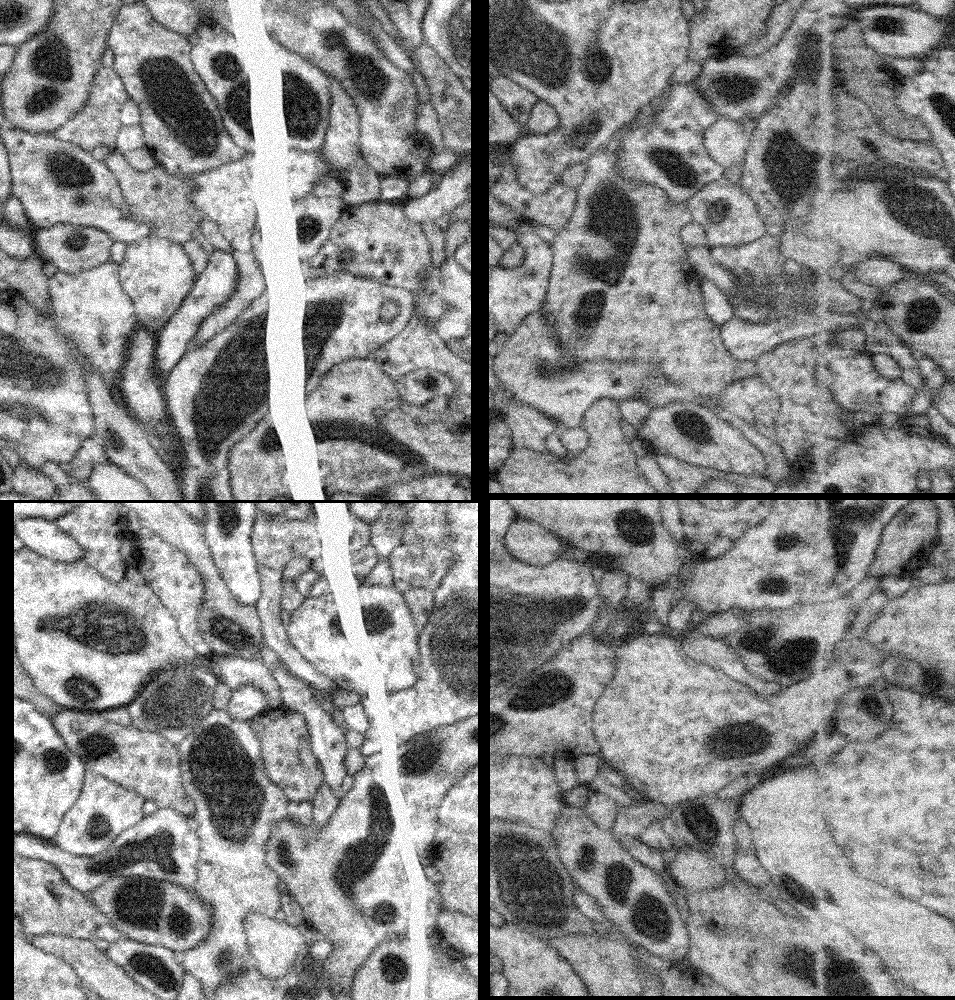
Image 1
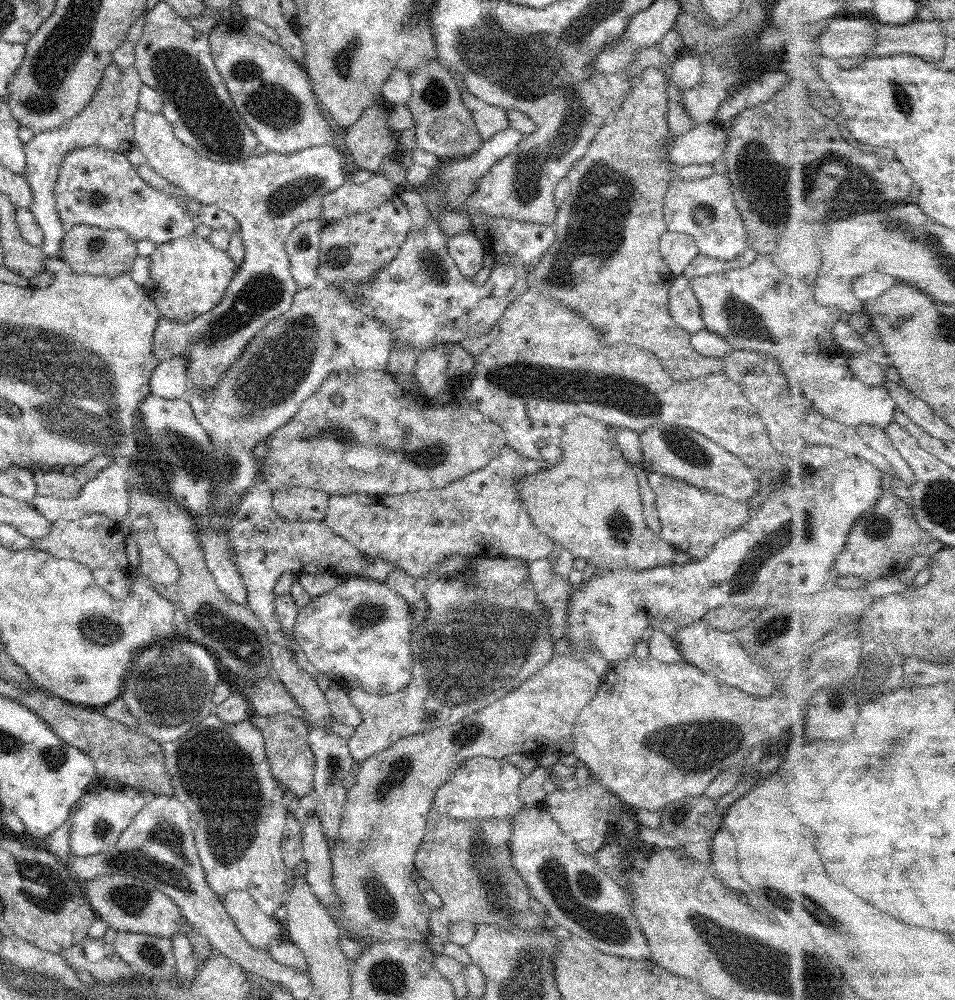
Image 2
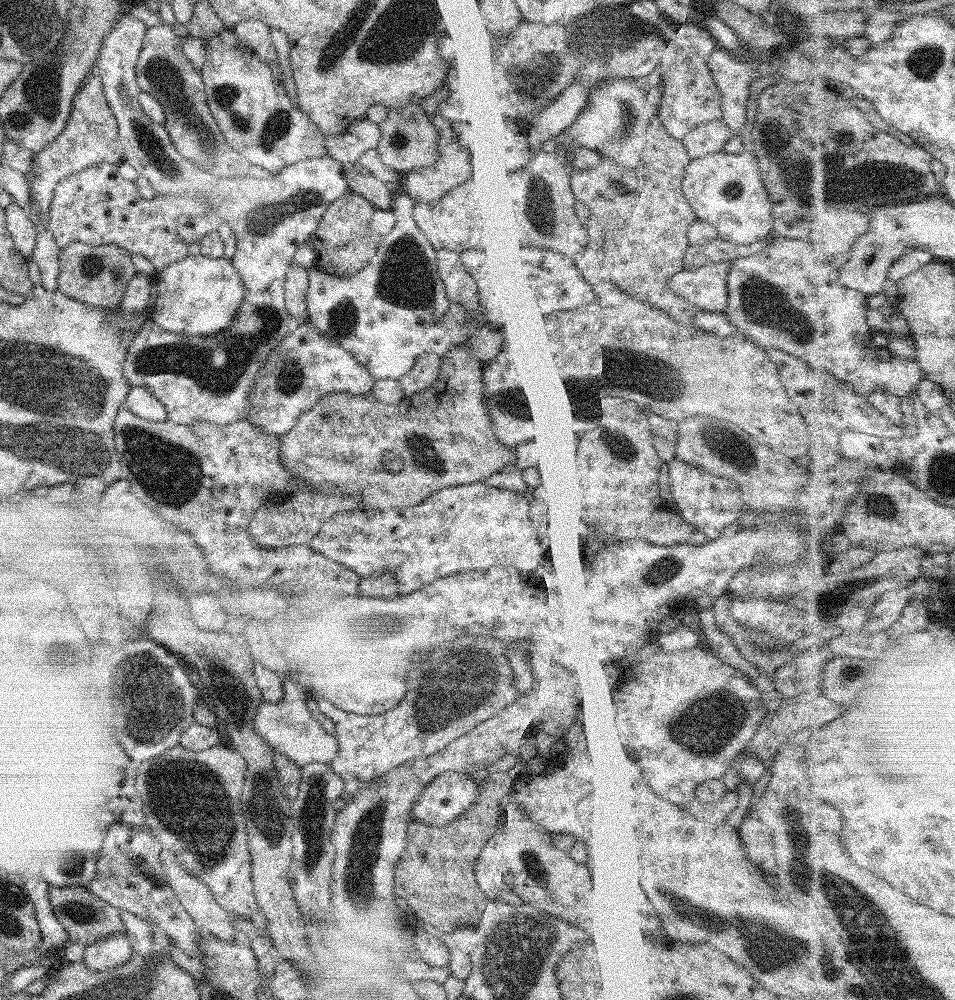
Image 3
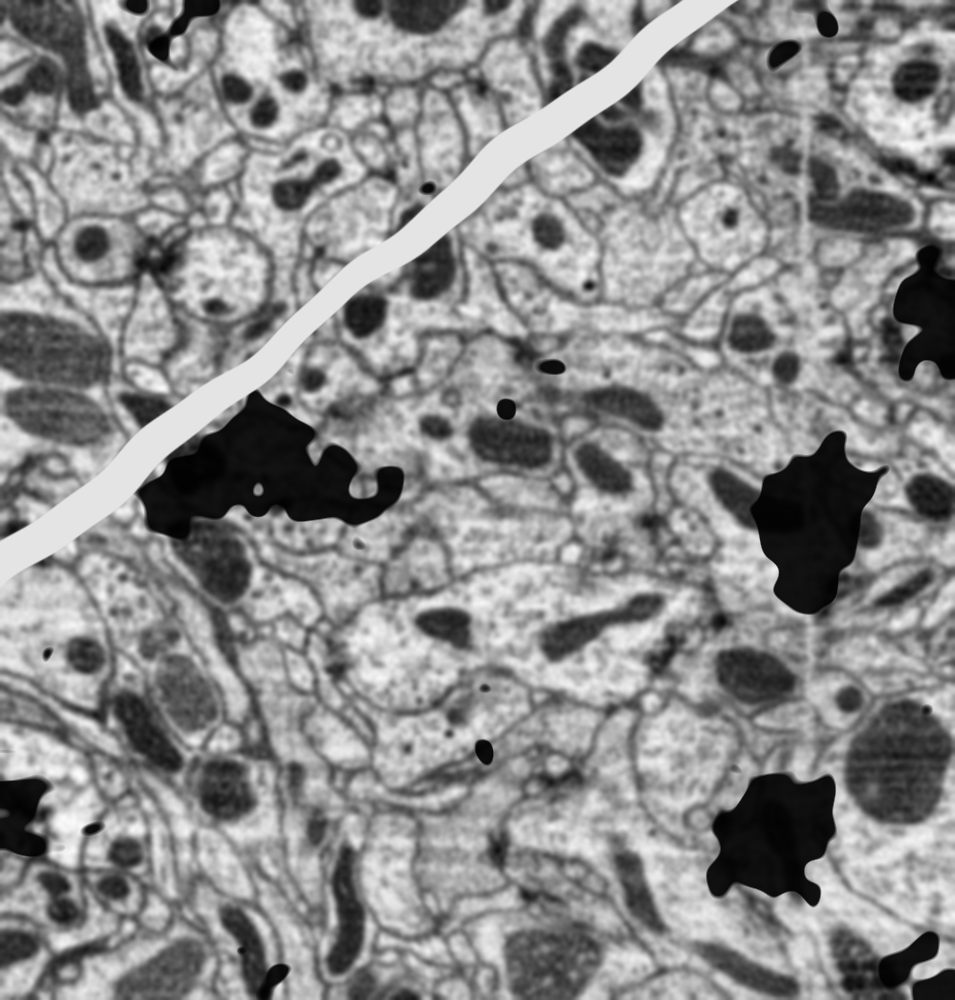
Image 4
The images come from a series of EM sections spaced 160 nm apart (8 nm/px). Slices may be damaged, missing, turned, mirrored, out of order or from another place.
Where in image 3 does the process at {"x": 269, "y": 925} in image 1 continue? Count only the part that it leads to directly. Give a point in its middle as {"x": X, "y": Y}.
{"x": 213, "y": 919}

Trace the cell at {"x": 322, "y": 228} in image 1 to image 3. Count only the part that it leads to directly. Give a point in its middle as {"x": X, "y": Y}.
{"x": 298, "y": 281}

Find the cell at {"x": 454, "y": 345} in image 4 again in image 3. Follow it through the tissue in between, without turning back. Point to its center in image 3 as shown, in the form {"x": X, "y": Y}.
{"x": 425, "y": 371}

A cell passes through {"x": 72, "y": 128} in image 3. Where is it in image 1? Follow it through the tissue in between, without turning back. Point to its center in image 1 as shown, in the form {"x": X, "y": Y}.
{"x": 96, "y": 127}

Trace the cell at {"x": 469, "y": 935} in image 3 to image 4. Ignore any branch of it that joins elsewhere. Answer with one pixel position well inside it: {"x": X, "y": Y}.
{"x": 559, "y": 976}

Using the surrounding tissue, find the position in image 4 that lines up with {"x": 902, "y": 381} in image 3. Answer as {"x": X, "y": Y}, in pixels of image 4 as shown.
{"x": 887, "y": 406}

